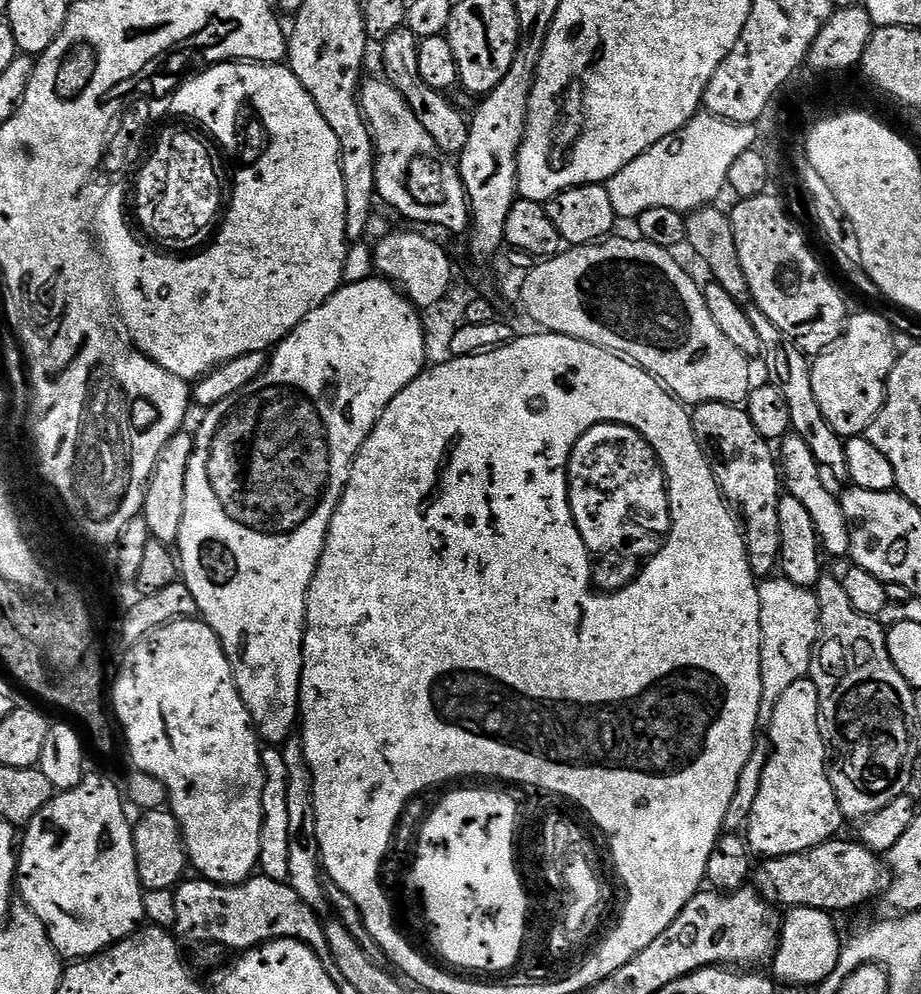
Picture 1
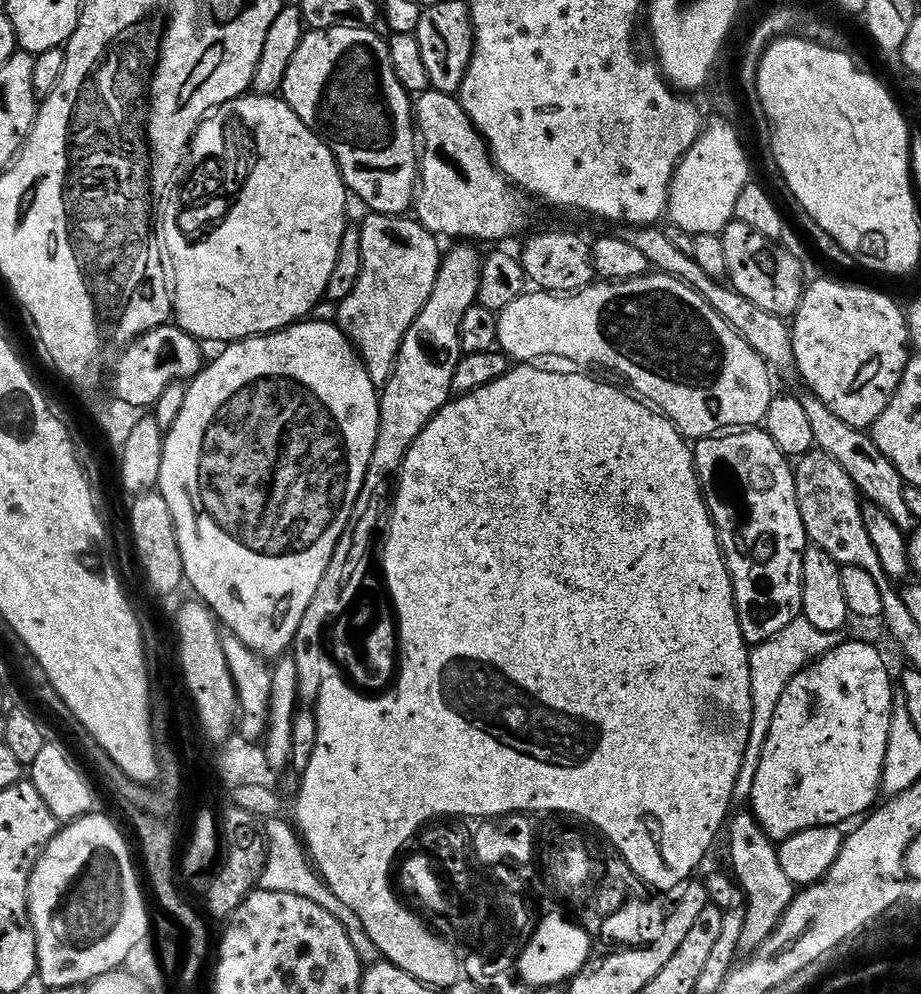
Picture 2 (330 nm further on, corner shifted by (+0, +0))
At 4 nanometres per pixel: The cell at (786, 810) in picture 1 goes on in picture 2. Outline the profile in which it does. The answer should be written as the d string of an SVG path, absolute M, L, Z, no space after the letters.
M860 640L842 642L831 652L815 660L813 664L803 668L797 676L786 686L786 694L778 702L778 710L774 710L774 722L770 722L770 734L766 738L766 746L762 750L762 763L758 765L758 778L754 782L754 790L750 801L750 811L758 818L762 830L773 842L779 842L798 834L802 830L810 830L818 826L847 825L847 820L855 821L865 814L871 813L877 807L882 796L882 785L884 782L884 763L886 762L886 746L888 745L888 735L892 725L892 684L894 688L894 676L888 673L888 668L884 665L884 660L880 657L880 652L872 644L863 644Z

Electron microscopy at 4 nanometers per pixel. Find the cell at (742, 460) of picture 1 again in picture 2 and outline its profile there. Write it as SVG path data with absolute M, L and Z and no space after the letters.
M756 426L705 436L695 441L694 455L700 491L712 513L720 547L724 549L724 558L728 562L728 573L732 576L742 634L749 645L761 644L774 638L774 634L782 634L790 622L801 619L804 610L804 551L810 546L810 541L798 510L793 465L789 457L774 446L774 438Z

